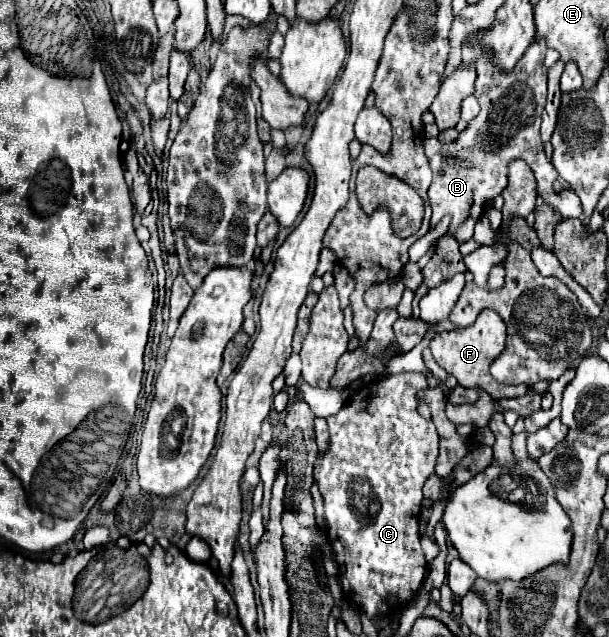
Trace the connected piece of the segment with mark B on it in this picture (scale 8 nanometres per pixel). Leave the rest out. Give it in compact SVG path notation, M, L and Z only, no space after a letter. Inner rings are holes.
M544 38L534 40L510 74L490 62L490 52L486 52L484 58L478 58L476 62L478 80L474 96L482 108L476 120L470 122L466 132L462 132L454 144L442 144L438 138L424 140L426 156L430 160L430 168L434 170L434 180L428 188L428 202L432 208L430 226L436 226L444 216L452 216L450 232L458 232L458 242L472 238L474 224L482 216L484 206L508 184L508 164L518 158L526 160L526 164L532 168L538 194L550 206L558 208L563 219L582 214L580 200L570 190L562 190L562 194L552 190L558 174L544 156L540 140L540 116L547 101L547 68L544 66L546 50L548 48Z

